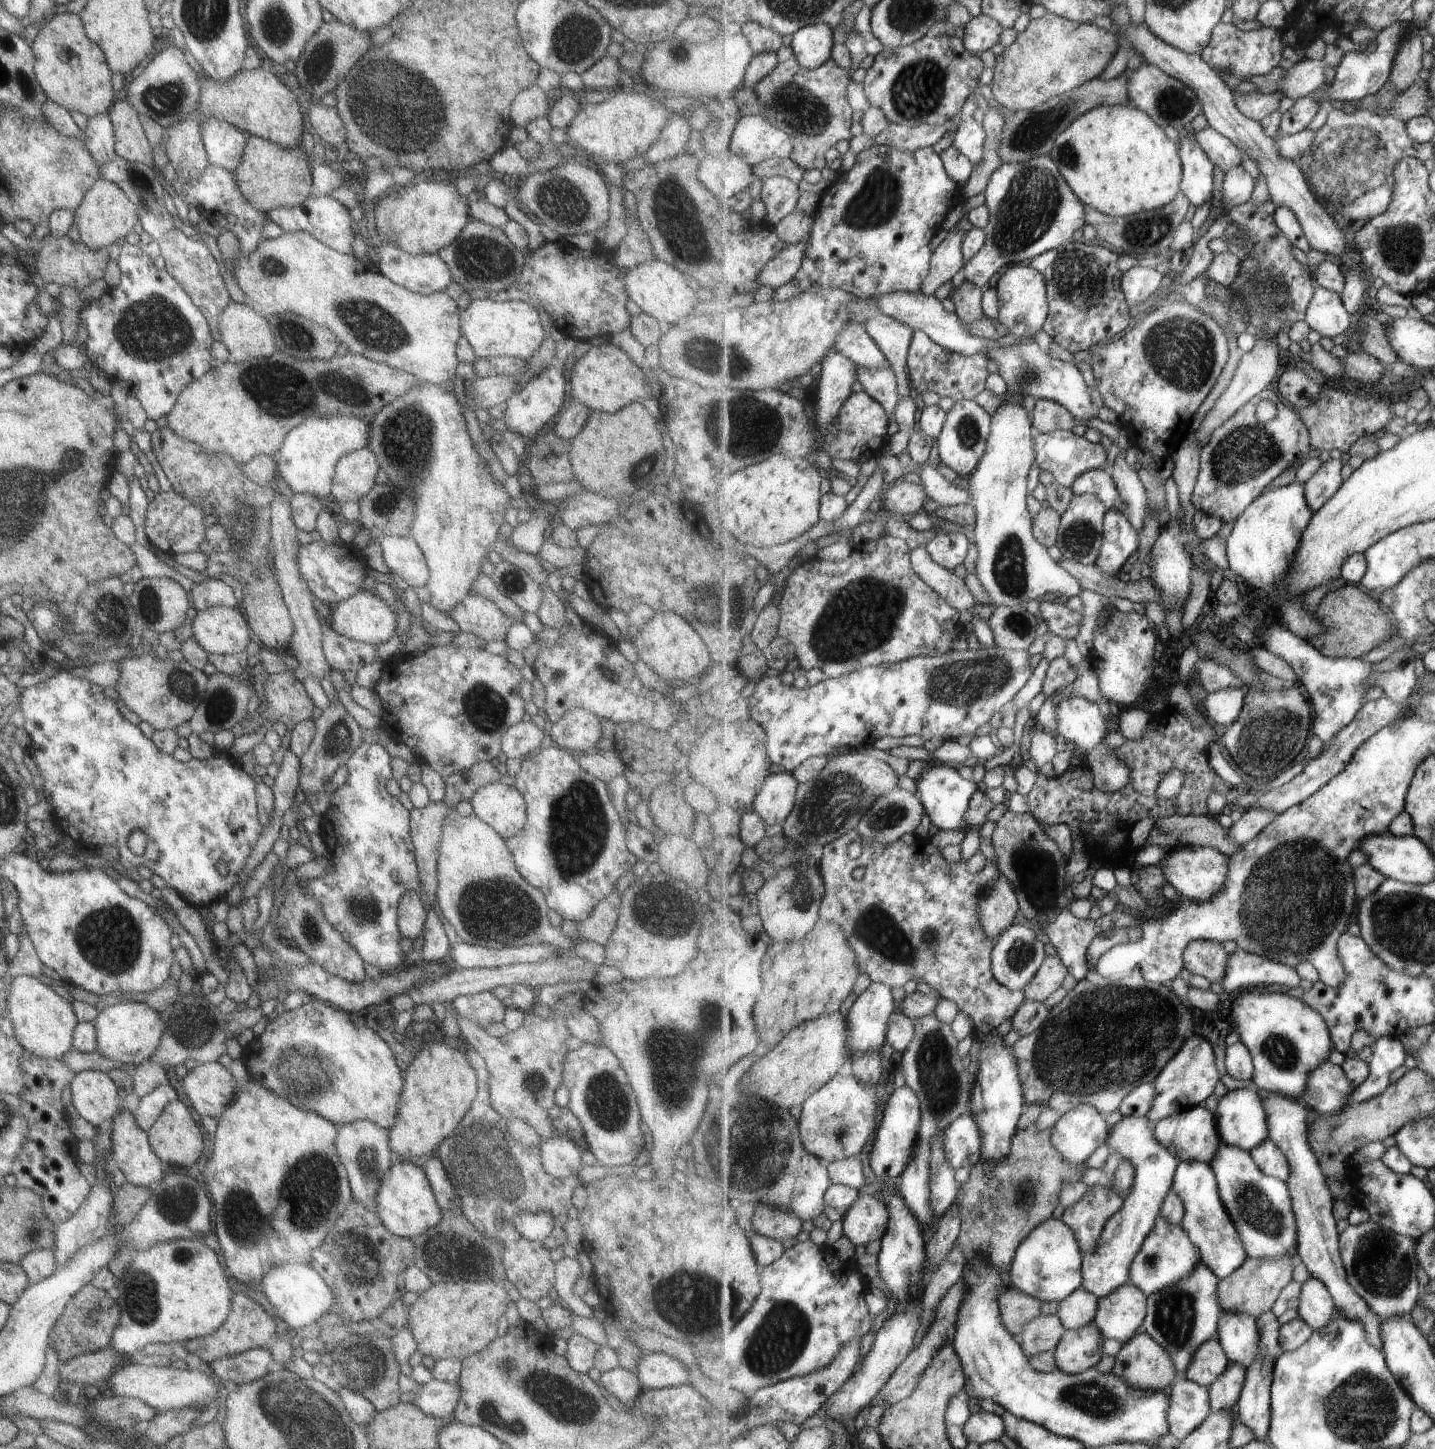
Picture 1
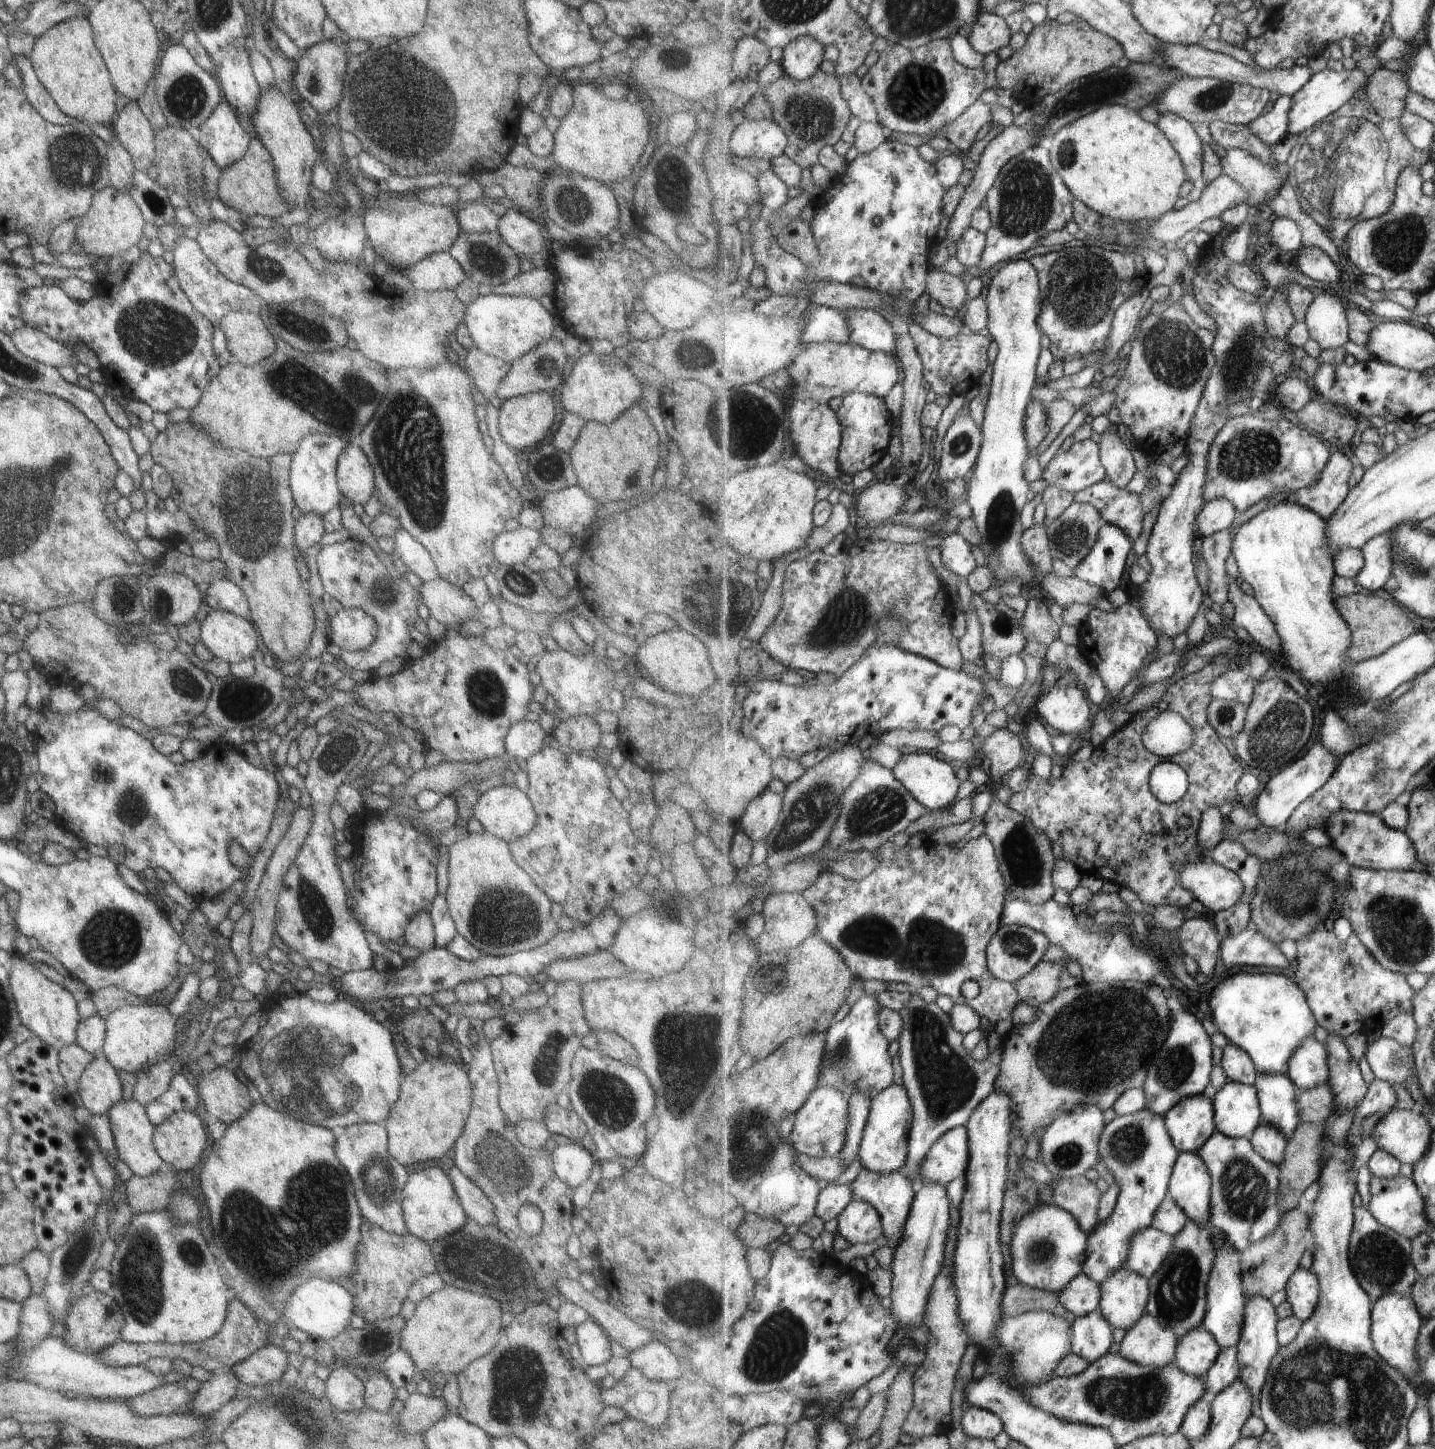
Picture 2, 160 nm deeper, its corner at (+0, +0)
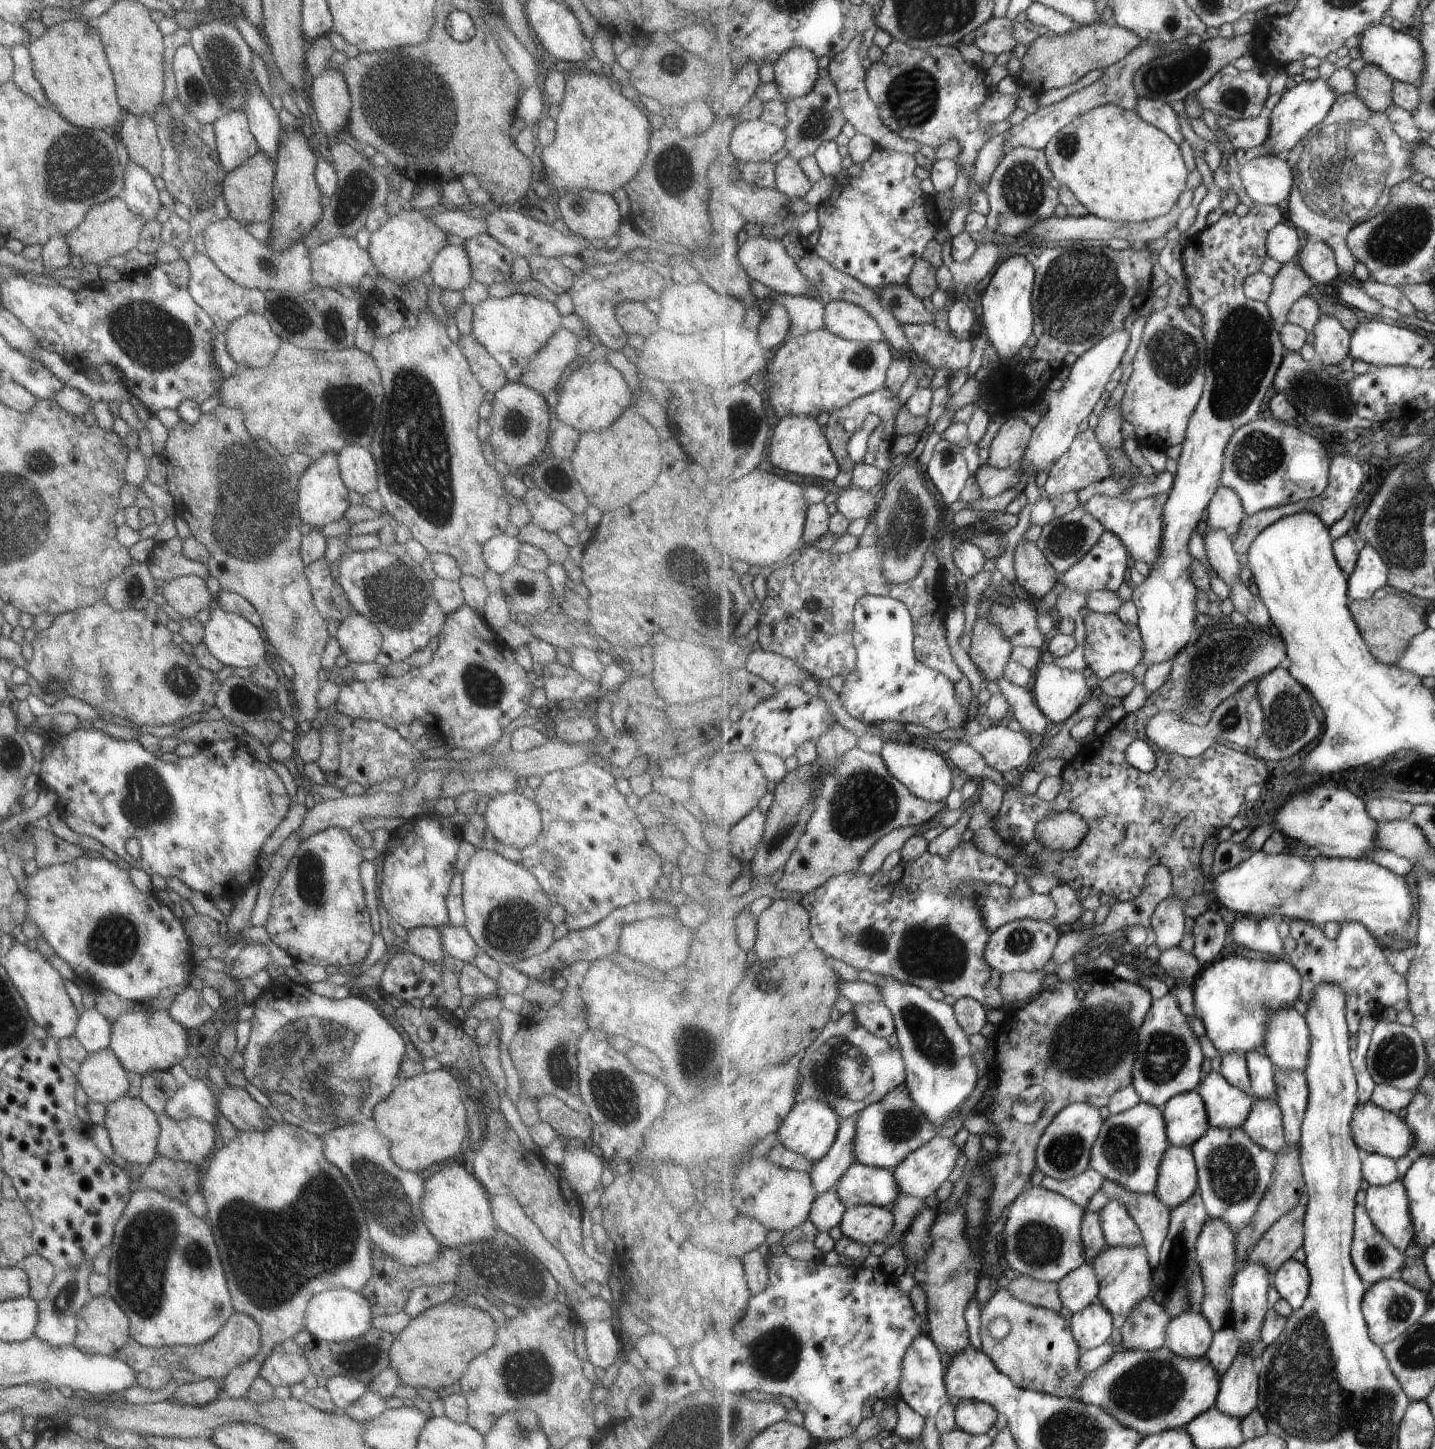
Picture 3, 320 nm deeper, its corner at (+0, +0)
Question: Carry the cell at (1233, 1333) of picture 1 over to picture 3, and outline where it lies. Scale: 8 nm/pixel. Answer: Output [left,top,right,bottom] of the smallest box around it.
[1197,1218,1243,1332]

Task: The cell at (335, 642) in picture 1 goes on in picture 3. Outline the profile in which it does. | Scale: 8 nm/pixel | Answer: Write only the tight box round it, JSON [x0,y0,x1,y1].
[335,548,445,667]

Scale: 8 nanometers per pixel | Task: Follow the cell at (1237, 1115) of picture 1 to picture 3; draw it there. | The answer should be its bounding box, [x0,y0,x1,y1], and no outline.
[1199,1072,1255,1130]

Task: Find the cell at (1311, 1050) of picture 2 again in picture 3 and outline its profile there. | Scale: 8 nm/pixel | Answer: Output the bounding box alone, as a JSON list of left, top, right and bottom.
[1265,1008,1311,1072]

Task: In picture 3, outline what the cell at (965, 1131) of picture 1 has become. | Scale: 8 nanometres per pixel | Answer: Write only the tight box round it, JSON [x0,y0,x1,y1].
[893,1136,959,1201]

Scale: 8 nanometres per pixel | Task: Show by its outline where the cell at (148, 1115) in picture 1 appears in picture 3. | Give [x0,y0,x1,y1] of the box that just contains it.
[162,1076,219,1124]

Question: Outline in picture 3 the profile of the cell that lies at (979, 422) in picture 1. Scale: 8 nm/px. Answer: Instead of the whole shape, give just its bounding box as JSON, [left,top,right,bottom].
[924,440,972,507]

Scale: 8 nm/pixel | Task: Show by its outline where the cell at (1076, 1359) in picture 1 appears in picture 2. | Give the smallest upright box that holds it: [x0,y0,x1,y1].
[1072,1309,1113,1363]

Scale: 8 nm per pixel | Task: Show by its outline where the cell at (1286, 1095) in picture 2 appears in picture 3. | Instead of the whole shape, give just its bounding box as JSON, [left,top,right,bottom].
[1247,1052,1279,1102]

